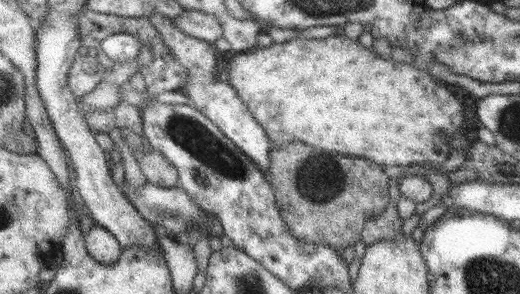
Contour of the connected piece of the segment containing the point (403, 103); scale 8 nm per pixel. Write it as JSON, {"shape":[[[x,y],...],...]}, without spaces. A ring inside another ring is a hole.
{"shape":[[[332,36],[327,39],[291,39],[285,43],[274,43],[270,47],[260,46],[255,51],[247,51],[238,53],[231,59],[231,63],[227,67],[229,72],[229,86],[237,92],[237,96],[245,102],[251,115],[255,117],[260,127],[269,135],[272,145],[281,147],[282,145],[289,145],[293,139],[301,141],[305,145],[311,145],[315,149],[321,151],[335,151],[341,155],[349,155],[369,159],[379,166],[389,168],[392,166],[414,166],[424,165],[427,163],[441,164],[450,157],[450,149],[448,143],[453,134],[459,130],[471,130],[465,127],[465,107],[457,97],[449,91],[447,85],[436,81],[427,72],[423,72],[411,64],[398,63],[392,59],[385,60],[373,51],[373,49],[365,48],[359,44],[359,41],[348,39],[347,37]]]}

